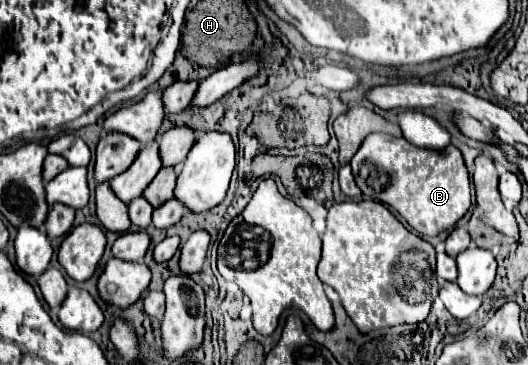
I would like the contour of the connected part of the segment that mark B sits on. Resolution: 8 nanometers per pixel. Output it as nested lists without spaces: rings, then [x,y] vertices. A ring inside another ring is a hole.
[[[369,134],[351,160],[353,176],[363,196],[395,208],[423,236],[437,236],[455,226],[471,206],[471,182],[461,152],[449,144],[443,150],[421,150],[405,138]]]

